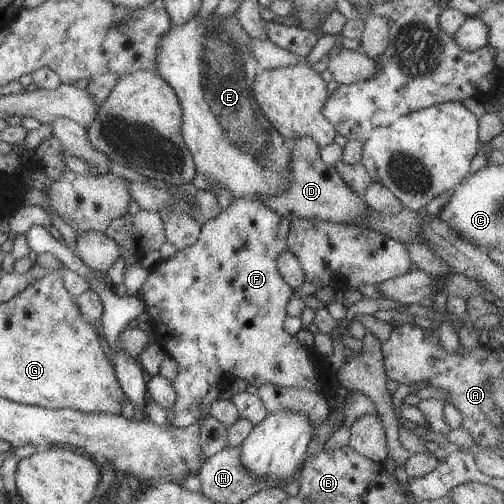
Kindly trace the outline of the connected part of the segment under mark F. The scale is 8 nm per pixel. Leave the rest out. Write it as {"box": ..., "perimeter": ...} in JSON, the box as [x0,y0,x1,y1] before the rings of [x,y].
{"box":[138,198,326,427],"perimeter":[[[242,198],[236,200],[222,210],[221,214],[213,220],[207,221],[201,226],[201,232],[198,241],[189,248],[178,251],[176,256],[164,260],[160,266],[156,266],[154,270],[149,270],[149,276],[142,288],[138,291],[138,296],[145,303],[146,312],[150,317],[152,332],[157,338],[159,344],[168,352],[169,357],[176,360],[178,363],[178,376],[173,384],[173,388],[177,393],[176,409],[167,411],[167,419],[174,427],[188,427],[193,424],[197,418],[198,408],[208,392],[216,383],[222,383],[221,380],[228,378],[238,378],[238,380],[245,380],[250,385],[257,389],[266,384],[275,385],[277,388],[290,389],[305,389],[312,393],[320,392],[321,382],[325,379],[326,369],[325,365],[318,362],[312,354],[310,348],[304,346],[295,335],[290,335],[283,326],[284,320],[287,318],[287,306],[292,298],[296,295],[295,291],[284,281],[282,274],[279,272],[277,266],[277,259],[288,250],[288,236],[291,222],[282,218],[280,214],[268,209],[268,206],[256,199]]]}

